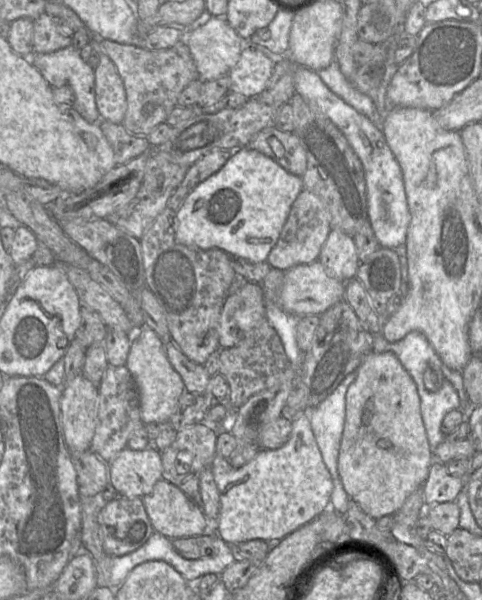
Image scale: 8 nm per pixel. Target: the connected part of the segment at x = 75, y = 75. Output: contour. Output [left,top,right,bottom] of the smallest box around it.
[29,45,101,125]

